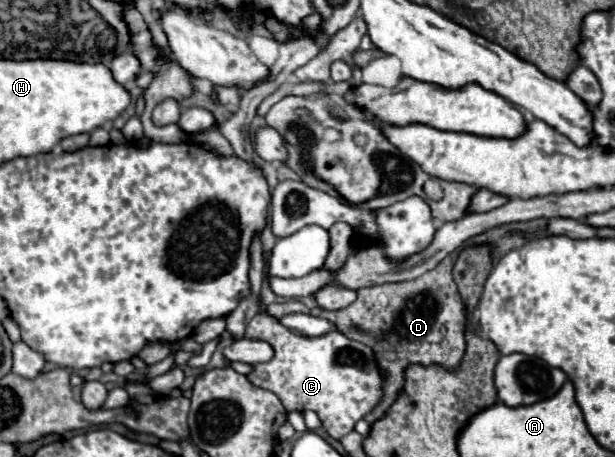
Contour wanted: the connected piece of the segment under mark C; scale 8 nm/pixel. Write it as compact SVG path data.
M258 313L248 323L244 337L262 339L270 343L270 347L274 349L274 357L270 361L254 365L252 373L248 373L248 381L260 389L274 391L284 401L284 407L288 413L306 411L306 409L316 411L324 429L334 439L342 439L346 433L350 433L356 421L360 421L380 401L382 391L378 385L382 385L382 373L374 363L374 353L364 343L354 343L352 339L346 339L346 335L342 335L340 331L328 331L326 335L320 335L320 337L304 337L304 335L296 335L290 329L286 329L276 317Z

